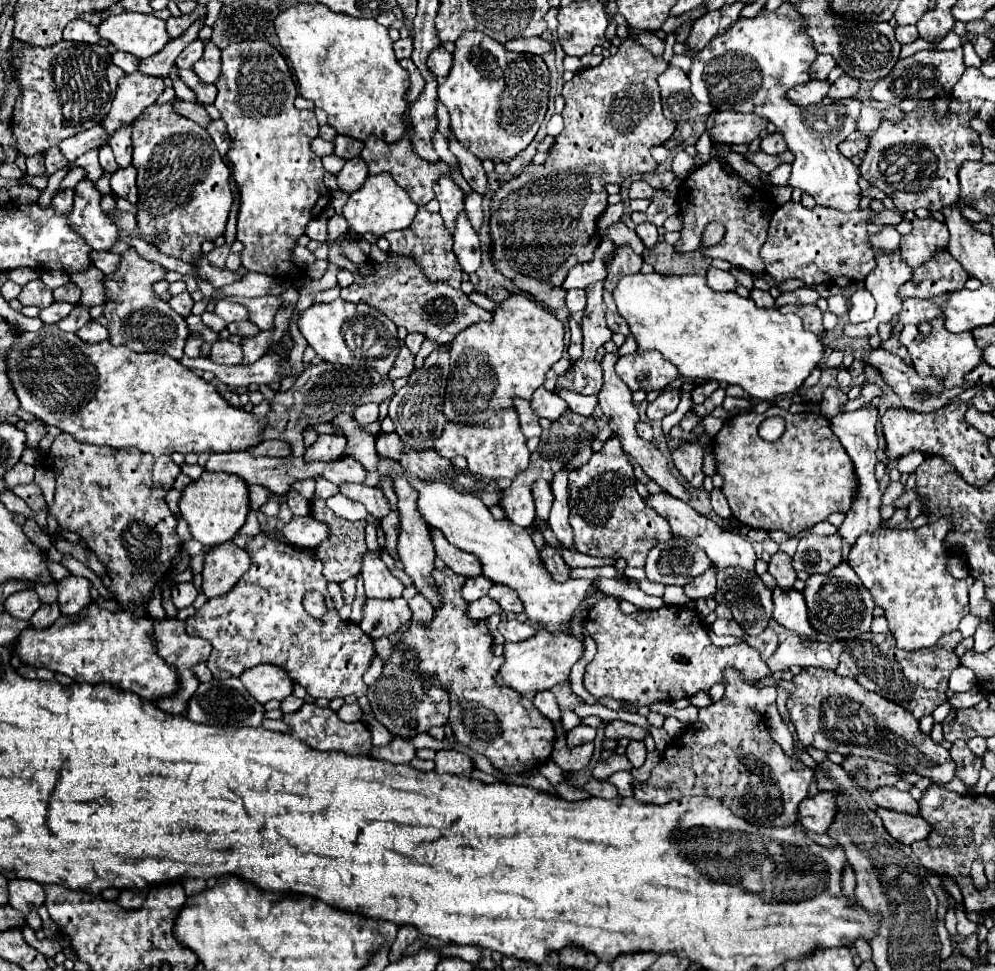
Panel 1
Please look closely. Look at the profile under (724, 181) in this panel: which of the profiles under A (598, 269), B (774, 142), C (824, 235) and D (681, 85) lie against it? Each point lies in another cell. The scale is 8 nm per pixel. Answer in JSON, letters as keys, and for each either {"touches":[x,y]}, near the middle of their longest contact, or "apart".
{"A":"apart","B":"apart","C":{"touches":[765,240]},"D":"apart"}

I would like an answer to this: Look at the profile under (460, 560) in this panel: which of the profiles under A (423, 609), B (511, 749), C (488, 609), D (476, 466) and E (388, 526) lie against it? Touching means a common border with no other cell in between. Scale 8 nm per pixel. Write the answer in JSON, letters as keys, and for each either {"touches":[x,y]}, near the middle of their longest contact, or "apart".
{"A":"apart","B":{"touches":[456,573]},"C":"apart","D":"apart","E":"apart"}

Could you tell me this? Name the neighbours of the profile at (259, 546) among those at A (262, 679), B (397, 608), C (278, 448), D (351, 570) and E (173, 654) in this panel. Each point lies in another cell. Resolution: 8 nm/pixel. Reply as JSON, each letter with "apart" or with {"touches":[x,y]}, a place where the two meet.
{"A":{"touches":[270,664]},"B":{"touches":[365,632]},"C":"apart","D":{"touches":[321,568]},"E":{"touches":[199,637]}}

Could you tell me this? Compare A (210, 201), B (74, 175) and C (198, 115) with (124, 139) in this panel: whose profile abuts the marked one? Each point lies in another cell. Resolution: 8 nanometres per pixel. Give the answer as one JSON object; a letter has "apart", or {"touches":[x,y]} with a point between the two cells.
{"A":{"touches":[131,143]},"B":"apart","C":"apart"}

